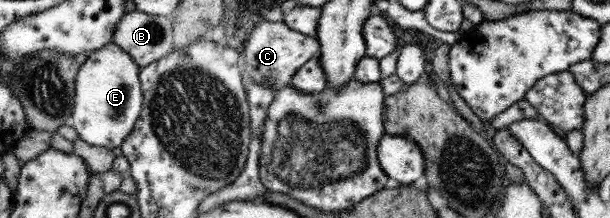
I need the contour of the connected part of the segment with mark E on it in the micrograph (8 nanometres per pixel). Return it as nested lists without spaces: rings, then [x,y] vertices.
[[[113,41],[103,48],[90,52],[75,80],[75,105],[69,123],[78,132],[78,137],[89,144],[110,148],[119,147],[123,139],[132,131],[140,117],[143,106],[143,94],[139,80],[139,65]]]

